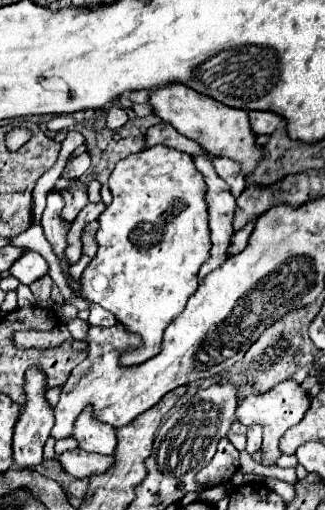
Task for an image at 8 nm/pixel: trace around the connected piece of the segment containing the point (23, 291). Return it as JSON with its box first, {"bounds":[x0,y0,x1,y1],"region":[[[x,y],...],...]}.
{"bounds":[17,285,35,307],"region":[[[19,285],[17,297],[19,297],[19,307],[33,307],[35,305],[35,297],[29,291],[29,285]]]}

